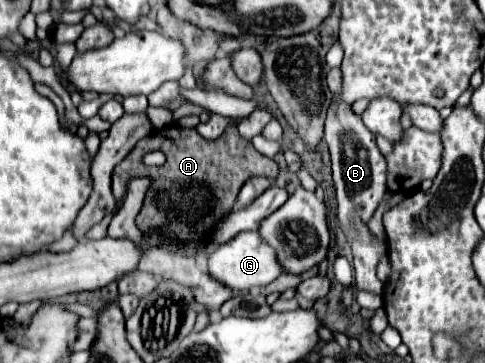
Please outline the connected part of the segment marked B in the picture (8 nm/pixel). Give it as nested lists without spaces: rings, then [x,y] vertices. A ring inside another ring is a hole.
[[[332,68],[326,76],[328,88],[332,94],[330,106],[328,106],[328,116],[324,124],[324,142],[330,148],[332,156],[332,178],[334,178],[334,188],[336,188],[336,200],[338,200],[338,220],[342,230],[348,228],[350,212],[356,206],[360,208],[362,220],[370,220],[376,206],[380,204],[384,192],[386,192],[386,158],[376,146],[376,136],[364,126],[362,118],[352,110],[350,104],[340,100],[340,90],[342,90],[342,72],[340,68]]]

